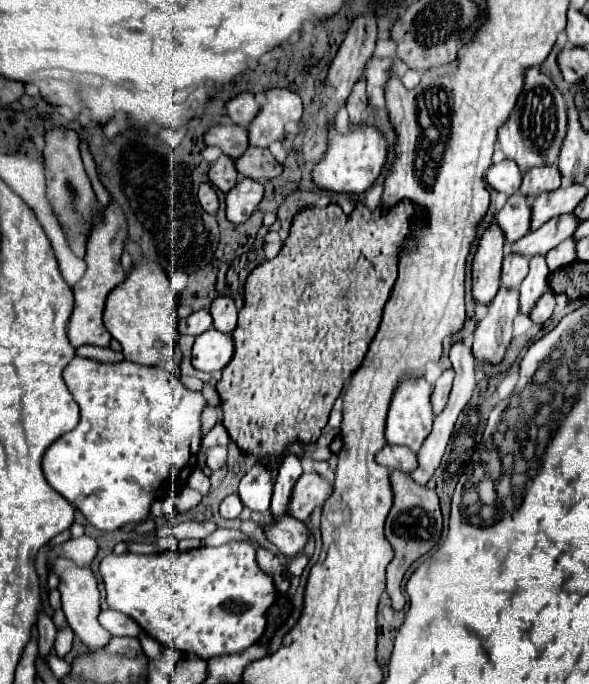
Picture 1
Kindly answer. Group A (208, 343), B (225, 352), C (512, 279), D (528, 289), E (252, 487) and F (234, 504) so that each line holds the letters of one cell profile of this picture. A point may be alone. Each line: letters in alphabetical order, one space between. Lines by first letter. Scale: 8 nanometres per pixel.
A B
C
D
E
F

